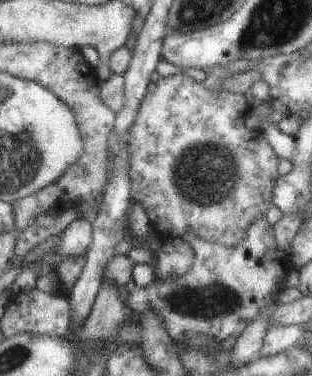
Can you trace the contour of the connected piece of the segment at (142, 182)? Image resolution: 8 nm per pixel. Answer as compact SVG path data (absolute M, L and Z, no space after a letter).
M188 71L180 72L165 77L159 77L156 82L150 82L146 88L146 94L136 110L136 116L132 120L132 126L128 128L126 134L126 144L128 144L128 180L130 180L130 200L136 206L145 210L148 222L152 228L152 234L156 235L161 244L178 243L183 240L183 235L188 232L209 243L228 247L236 246L244 237L247 228L252 221L264 217L266 210L272 205L272 189L276 179L280 176L276 171L279 162L268 141L263 134L256 130L248 130L244 120L249 120L250 106L246 103L244 95L241 93L228 93L226 91L209 91L202 86L199 75Z

